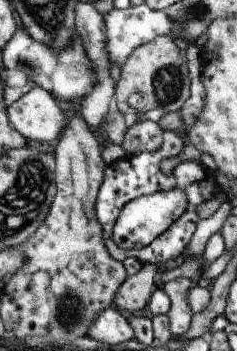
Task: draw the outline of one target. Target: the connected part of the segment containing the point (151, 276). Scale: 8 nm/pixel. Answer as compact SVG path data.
M143 265L139 272L123 281L114 296L113 306L126 315L143 310L158 287L157 276L157 266Z

